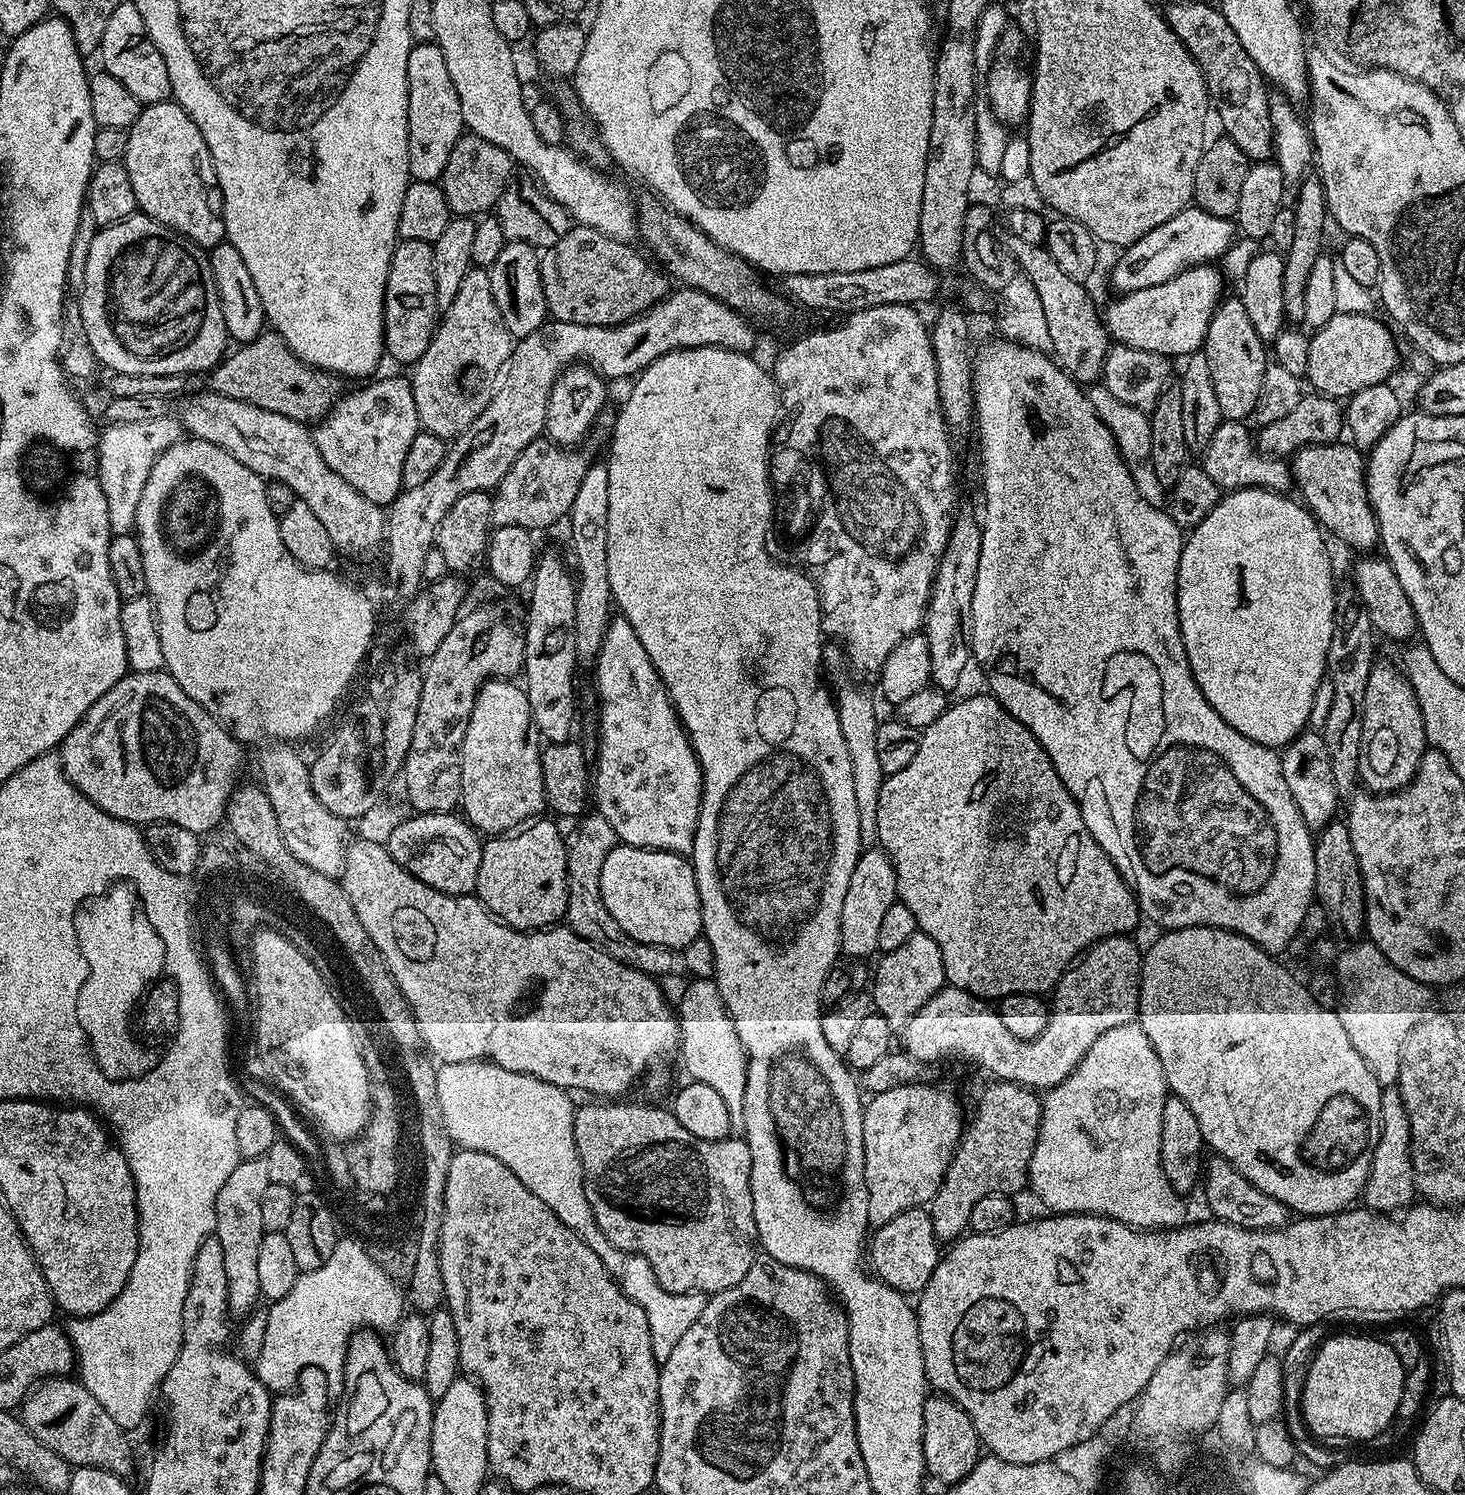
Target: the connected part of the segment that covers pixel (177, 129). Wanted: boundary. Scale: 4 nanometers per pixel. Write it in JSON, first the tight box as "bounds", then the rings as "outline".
{"bounds":[122,99,225,250],"outline":[[[166,99],[141,107],[138,118],[127,131],[128,141],[122,163],[134,186],[137,209],[151,220],[173,228],[187,240],[193,240],[199,248],[211,250],[215,244],[225,243],[224,199],[216,177],[216,167],[212,165],[212,155],[206,146],[206,138],[202,138],[202,130],[198,130],[190,114],[186,114],[180,104]]]}

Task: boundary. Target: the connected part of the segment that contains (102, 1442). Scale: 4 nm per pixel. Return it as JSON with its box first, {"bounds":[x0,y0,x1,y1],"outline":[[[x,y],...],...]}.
{"bounds":[18,1378,132,1478],"outline":[[[53,1378],[37,1384],[20,1405],[18,1415],[30,1434],[34,1434],[38,1442],[50,1446],[50,1450],[54,1450],[54,1454],[61,1456],[68,1465],[76,1468],[101,1468],[121,1478],[128,1478],[131,1474],[132,1448],[124,1437],[127,1436],[125,1429],[120,1428],[118,1422],[114,1422],[114,1418],[106,1414],[106,1410],[102,1410],[98,1398],[94,1398],[94,1394],[90,1394],[90,1390],[86,1390],[79,1379]]]}

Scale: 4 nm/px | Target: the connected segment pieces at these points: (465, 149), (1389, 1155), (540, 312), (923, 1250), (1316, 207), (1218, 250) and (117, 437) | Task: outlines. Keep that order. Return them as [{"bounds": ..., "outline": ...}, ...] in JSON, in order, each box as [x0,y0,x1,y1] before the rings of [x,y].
[{"bounds":[439,134,514,217],"outline":[[[471,134],[461,136],[459,142],[450,150],[450,159],[446,161],[446,170],[439,178],[440,189],[446,194],[448,208],[453,217],[479,217],[495,209],[502,198],[508,181],[513,179],[514,162],[506,150],[494,146],[494,142],[486,142],[486,138],[478,138]]]},{"bounds":[1362,1086,1416,1214],"outline":[[[1388,1086],[1380,1093],[1380,1137],[1374,1146],[1370,1170],[1364,1183],[1362,1204],[1373,1212],[1396,1214],[1407,1209],[1413,1203],[1412,1196],[1416,1195],[1410,1118],[1406,1114],[1399,1087]]]},{"bounds":[487,240,549,338],"outline":[[[510,240],[504,243],[498,258],[494,258],[491,268],[487,269],[490,290],[494,290],[494,302],[498,302],[498,314],[506,322],[506,330],[514,338],[534,334],[538,326],[549,319],[546,298],[542,290],[540,273],[540,252],[526,242]]]},{"bounds":[870,1206,942,1294],"outline":[[[924,1206],[908,1208],[897,1216],[892,1216],[890,1222],[879,1225],[870,1236],[871,1271],[884,1284],[905,1294],[919,1294],[924,1291],[941,1255],[942,1244],[934,1234],[932,1213]]]},{"bounds":[1282,174,1329,321],"outline":[[[1308,174],[1295,189],[1294,207],[1294,243],[1286,250],[1284,256],[1284,274],[1282,276],[1282,306],[1285,321],[1303,321],[1306,310],[1306,281],[1310,278],[1310,270],[1314,262],[1322,255],[1320,248],[1324,244],[1324,220],[1329,219],[1328,203],[1324,197],[1324,187],[1319,175]]]},{"bounds":[1112,208,1234,293],"outline":[[[1183,208],[1174,218],[1154,226],[1150,234],[1138,238],[1119,253],[1112,268],[1112,284],[1117,293],[1146,290],[1150,286],[1165,284],[1180,272],[1193,268],[1195,264],[1207,264],[1224,255],[1234,241],[1234,224],[1227,216],[1211,216],[1201,208]]]},{"bounds":[96,418,181,536],"outline":[[[172,418],[110,424],[99,433],[96,475],[100,477],[102,494],[106,494],[113,536],[126,536],[135,529],[136,511],[146,478],[150,478],[150,470],[156,459],[181,436],[181,425]]]}]

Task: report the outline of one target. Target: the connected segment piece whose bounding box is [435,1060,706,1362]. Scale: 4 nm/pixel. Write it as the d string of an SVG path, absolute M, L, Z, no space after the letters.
M488 1060L440 1064L435 1077L438 1080L438 1102L442 1105L442 1122L446 1122L446 1130L453 1145L460 1150L490 1154L498 1158L502 1166L510 1166L510 1170L514 1170L516 1177L522 1181L522 1186L526 1186L530 1194L538 1194L538 1198L542 1198L542 1202L546 1202L546 1206L550 1206L550 1210L554 1210L554 1214L558 1214L558 1218L566 1222L566 1226L570 1226L570 1230L574 1230L574 1234L578 1234L578 1238L582 1238L582 1242L586 1242L586 1246L590 1246L590 1250L594 1250L598 1258L602 1258L602 1266L606 1266L611 1276L618 1278L625 1294L638 1302L642 1310L646 1310L646 1322L650 1322L650 1346L654 1346L654 1358L657 1362L670 1358L674 1346L678 1346L678 1341L682 1339L682 1334L686 1334L686 1330L690 1330L690 1326L698 1322L706 1303L705 1293L674 1294L666 1290L654 1278L654 1270L650 1262L646 1262L646 1258L629 1255L626 1259L626 1253L614 1246L610 1238L606 1238L606 1234L602 1234L590 1210L590 1202L586 1202L584 1171L574 1142L576 1108L568 1097L571 1095L550 1082L542 1082L530 1074L506 1070Z

